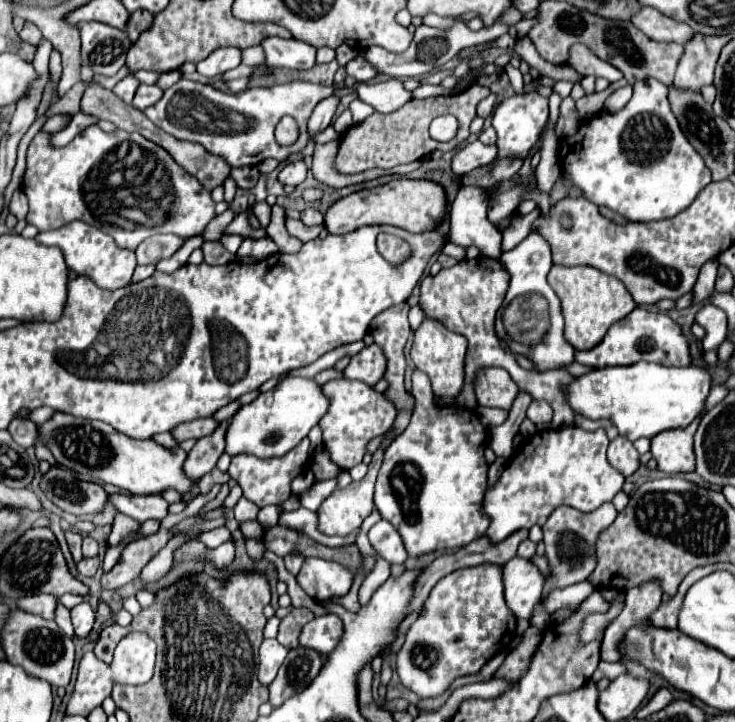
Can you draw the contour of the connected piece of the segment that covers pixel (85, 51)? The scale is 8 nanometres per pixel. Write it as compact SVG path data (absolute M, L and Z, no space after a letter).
M91 21L81 29L81 65L99 75L115 75L125 65L131 41L121 29Z

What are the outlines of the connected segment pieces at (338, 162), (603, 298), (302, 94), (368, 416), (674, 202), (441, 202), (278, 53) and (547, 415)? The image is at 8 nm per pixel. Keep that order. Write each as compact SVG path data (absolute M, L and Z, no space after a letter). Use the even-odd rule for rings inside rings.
M471 85L463 93L457 95L447 95L447 97L427 97L427 99L411 99L407 101L401 109L393 113L373 113L367 117L363 123L349 127L339 141L339 153L335 159L335 167L339 173L361 173L373 167L381 169L391 169L401 163L413 163L417 159L423 159L425 155L433 151L451 151L447 143L439 143L431 139L429 135L429 123L437 115L455 115L459 121L459 131L461 131L461 143L467 141L469 137L469 125L475 119L477 103L485 99L491 91L487 87Z
M553 265L547 275L547 281L561 299L561 309L565 317L565 339L575 349L589 349L595 343L599 343L615 321L623 319L637 307L633 297L627 293L625 285L619 279L605 275L589 265Z
M181 79L163 93L159 103L151 105L143 113L165 133L177 139L201 143L209 153L227 159L233 167L259 165L269 157L281 163L289 153L301 151L307 145L307 119L313 113L315 105L321 99L329 97L331 91L331 87L293 81L273 87L253 87L243 93L225 93L209 83ZM285 115L291 115L299 123L299 137L293 145L279 145L273 135L275 125Z
M333 379L327 381L323 387L323 395L329 399L329 409L323 415L323 421L319 421L319 427L323 429L323 445L329 451L331 459L341 469L351 469L363 461L365 445L369 439L383 435L395 421L395 407L373 387L351 381L351 379Z
M655 79L639 81L625 109L617 113L603 111L583 123L573 137L561 139L565 141L561 163L573 183L595 205L605 205L631 221L675 217L711 183L711 173L703 157L683 137L671 113L667 91L669 87Z
M393 179L375 189L363 189L333 203L325 213L325 227L333 235L351 233L365 225L395 225L411 233L425 233L449 217L445 189L429 179Z
M267 37L261 41L265 51L265 61L269 67L287 67L287 69L311 69L315 61L315 47L297 41Z
M531 401L529 409L527 409L527 417L533 423L549 423L553 417L553 409L545 401Z

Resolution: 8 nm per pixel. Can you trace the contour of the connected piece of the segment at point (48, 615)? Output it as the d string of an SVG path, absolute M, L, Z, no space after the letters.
M37 593L37 595L29 595L29 597L17 599L17 607L21 611L37 613L37 615L41 615L45 619L53 619L55 605L57 605L57 597L49 595L49 593Z

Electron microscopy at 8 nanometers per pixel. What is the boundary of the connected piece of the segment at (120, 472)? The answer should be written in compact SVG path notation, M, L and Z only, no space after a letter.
M55 413L47 423L43 423L41 435L55 455L53 459L57 459L57 462L47 461L51 467L59 463L75 473L101 479L103 483L111 483L133 495L155 495L165 489L175 489L181 495L187 495L197 487L197 479L187 477L183 469L187 453L179 445L167 449L157 445L153 439L131 439L103 421L79 419L67 413Z

